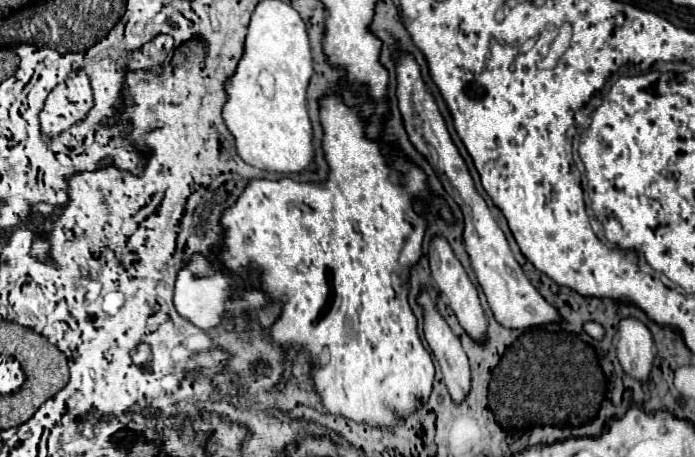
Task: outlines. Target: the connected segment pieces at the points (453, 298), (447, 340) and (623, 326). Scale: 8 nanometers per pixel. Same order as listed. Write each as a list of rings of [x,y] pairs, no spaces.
[[[433,237],[429,243],[429,267],[431,267],[431,277],[437,283],[439,291],[447,297],[449,307],[453,309],[453,313],[457,315],[461,327],[473,337],[473,339],[483,339],[483,331],[487,331],[487,319],[483,315],[481,309],[481,301],[477,295],[475,285],[469,281],[463,265],[459,263],[459,259],[453,255],[451,245],[445,237]]]
[[[423,287],[419,297],[417,297],[417,303],[423,307],[423,335],[429,343],[429,349],[433,353],[433,357],[437,359],[439,367],[441,367],[441,373],[443,373],[443,381],[449,389],[449,395],[455,403],[461,403],[465,399],[465,395],[469,393],[471,389],[471,371],[469,371],[469,361],[467,361],[467,355],[459,343],[459,339],[451,333],[449,325],[445,323],[445,319],[441,317],[441,313],[437,311],[433,299],[431,299],[431,293]]]
[[[635,317],[619,321],[617,357],[627,375],[645,381],[649,377],[655,353],[651,331]]]

